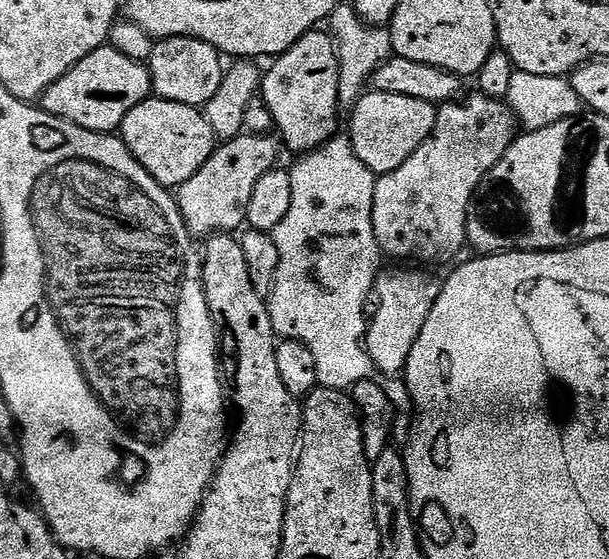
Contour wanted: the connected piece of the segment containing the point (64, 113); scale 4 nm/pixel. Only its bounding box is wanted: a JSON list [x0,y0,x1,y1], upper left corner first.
[42,44,153,134]

